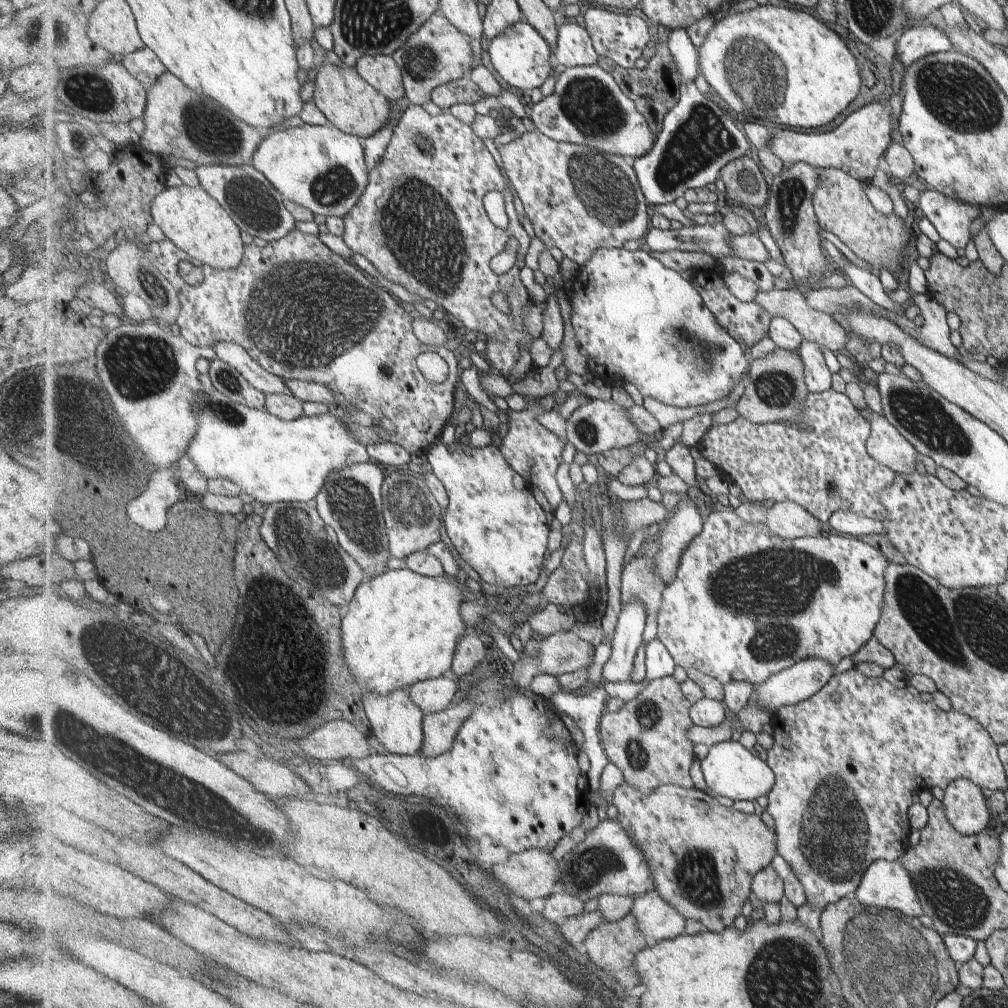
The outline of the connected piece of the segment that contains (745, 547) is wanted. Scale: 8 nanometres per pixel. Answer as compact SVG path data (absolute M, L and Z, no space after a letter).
M713 506L705 517L703 532L693 538L689 548L683 552L677 578L663 592L663 608L659 610L657 622L659 622L658 636L663 638L665 646L673 655L676 665L686 670L698 670L720 682L723 686L731 682L750 682L755 688L765 684L773 676L786 668L807 658L821 658L831 664L839 664L847 657L853 657L861 648L870 642L881 622L883 606L885 606L885 591L887 584L887 558L882 552L872 548L869 544L860 540L859 536L838 534L829 530L827 536L817 538L786 539L769 530L765 524L751 524L737 514L735 509L729 506L722 508Z

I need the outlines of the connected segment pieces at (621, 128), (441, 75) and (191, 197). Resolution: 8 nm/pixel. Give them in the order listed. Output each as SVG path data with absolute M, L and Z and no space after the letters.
M597 63L566 68L557 79L555 92L530 106L530 118L536 129L553 140L593 147L612 157L625 157L630 161L651 152L657 139L643 112L635 108L635 102L621 92L621 86L617 86L613 76Z
M438 11L411 35L405 46L395 52L394 57L403 70L406 96L410 103L417 106L431 102L431 92L438 86L459 80L473 69L473 46L469 36L459 32L442 11Z
M183 185L166 188L153 200L151 208L154 223L160 227L166 238L198 263L225 270L239 268L243 262L245 244L241 238L242 229L230 212L223 208L223 204L203 187Z

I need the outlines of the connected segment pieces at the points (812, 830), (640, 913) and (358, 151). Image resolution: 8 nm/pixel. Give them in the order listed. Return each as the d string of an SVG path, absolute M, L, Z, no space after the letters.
M856 667L833 675L829 684L815 696L799 704L781 706L773 714L771 726L773 728L772 736L774 742L773 746L767 751L766 761L773 768L773 772L777 774L777 784L775 784L775 788L768 794L769 804L766 812L775 822L777 848L779 848L778 854L789 862L789 865L793 868L793 872L797 874L797 878L801 878L807 894L807 903L809 906L813 906L813 908L824 910L829 904L837 904L845 896L855 896L857 888L859 888L863 877L867 874L867 869L871 868L872 864L875 864L877 860L893 861L903 854L905 836L909 832L905 810L907 810L907 806L911 806L913 780L905 780L905 774L899 774L899 770L887 770L887 766L889 766L887 764L887 752L889 752L889 762L891 762L891 758L899 758L899 754L901 754L901 760L905 760L905 762L911 764L911 768L913 768L913 772L917 776L919 791L923 789L929 790L933 786L944 789L947 784L959 778L967 778L973 784L977 784L979 788L987 788L987 791L1006 790L1006 774L1003 774L1004 768L1001 768L1002 761L997 760L998 752L995 752L994 739L977 720L973 720L967 714L957 712L957 710L940 710L933 704L933 701L923 702L919 700L918 696L912 696L910 692L907 692L906 688L897 689L882 676L867 677Z
M656 889L636 897L631 913L639 920L639 928L650 944L685 934L685 916Z
M303 123L301 126L287 127L269 134L255 152L252 165L269 178L271 184L274 184L285 199L323 216L346 217L361 200L370 182L364 140L339 130L332 123L323 126Z

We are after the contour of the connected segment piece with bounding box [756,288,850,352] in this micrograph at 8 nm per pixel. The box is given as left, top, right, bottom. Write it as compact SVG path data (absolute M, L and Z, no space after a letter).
M798 288L787 290L772 290L771 292L761 291L757 294L757 304L761 304L775 317L783 317L792 322L805 339L811 342L818 342L825 348L835 352L844 351L845 344L848 341L849 328L844 322L834 320L828 313L821 312L817 308L812 308L807 304L805 296L801 294Z

